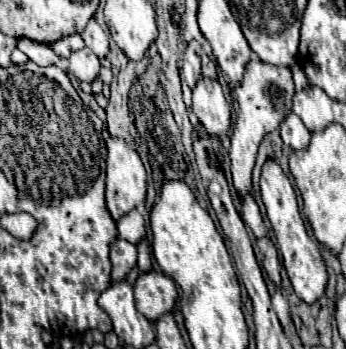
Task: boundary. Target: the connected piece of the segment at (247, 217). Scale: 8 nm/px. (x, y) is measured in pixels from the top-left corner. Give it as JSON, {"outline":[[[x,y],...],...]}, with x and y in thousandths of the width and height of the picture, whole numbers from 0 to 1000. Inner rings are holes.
{"outline":[[[711,559],[711,564],[699,564],[699,576],[705,576],[699,582],[699,633],[728,656],[740,685],[763,679],[775,662],[763,650],[763,633],[757,633],[757,616],[751,616],[751,599],[746,599],[734,564]]]}

